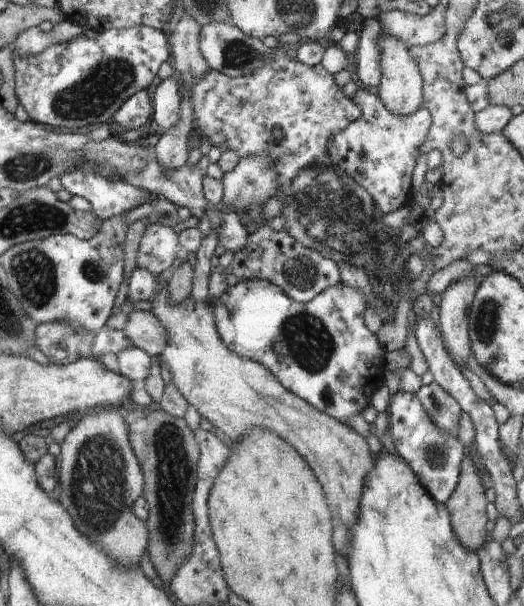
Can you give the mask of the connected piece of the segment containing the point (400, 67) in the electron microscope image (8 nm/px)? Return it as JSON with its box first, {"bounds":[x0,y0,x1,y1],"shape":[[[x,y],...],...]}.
{"bounds":[378,27,423,117],"shape":[[[381,27],[378,35],[378,47],[380,47],[380,65],[382,65],[382,81],[378,87],[378,97],[384,107],[396,115],[396,117],[408,117],[412,113],[416,113],[418,107],[423,102],[423,83],[418,71],[418,65],[414,61],[414,57],[408,51],[402,41],[396,41],[396,37],[388,37]]]}

